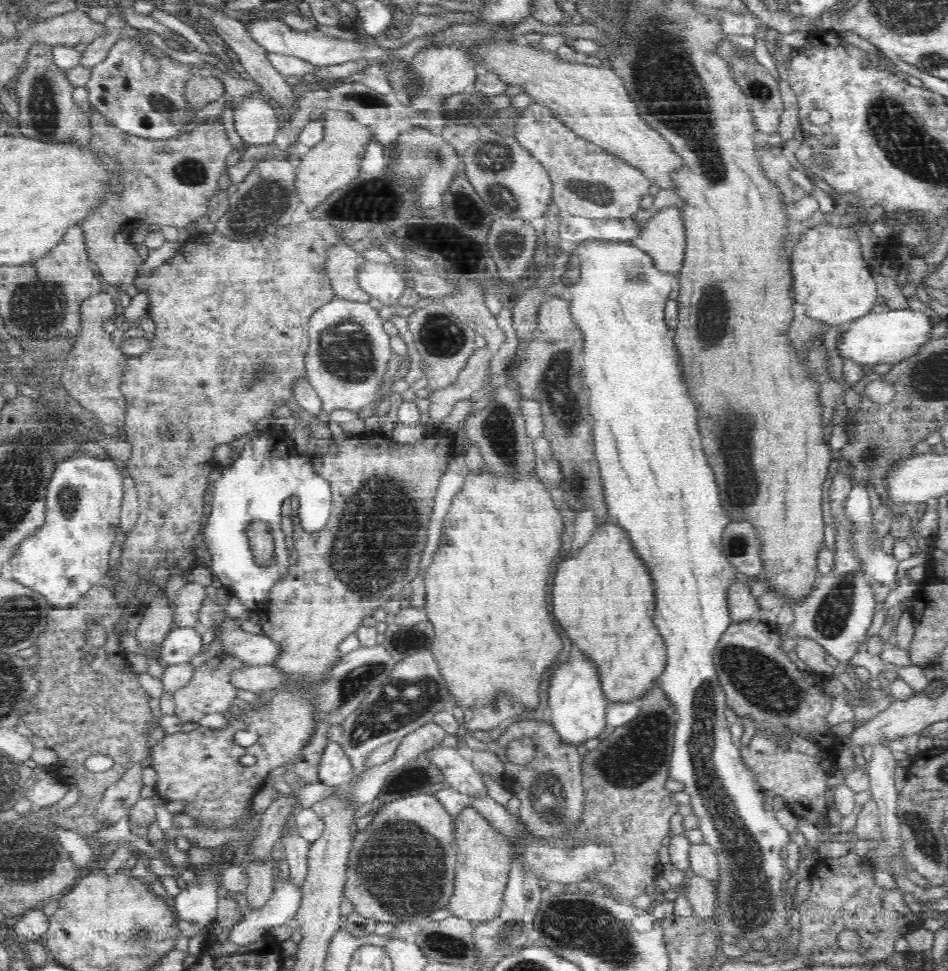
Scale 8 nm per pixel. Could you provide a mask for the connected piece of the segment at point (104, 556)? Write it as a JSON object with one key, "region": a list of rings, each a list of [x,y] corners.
{"region":[[[85,453],[67,457],[60,462],[52,474],[52,482],[48,484],[46,494],[45,521],[28,538],[25,538],[9,560],[14,580],[41,594],[49,602],[50,607],[69,607],[78,602],[96,582],[100,582],[108,572],[110,550],[116,540],[116,530],[122,528],[120,510],[124,498],[124,476],[115,466],[112,458],[95,458]]]}

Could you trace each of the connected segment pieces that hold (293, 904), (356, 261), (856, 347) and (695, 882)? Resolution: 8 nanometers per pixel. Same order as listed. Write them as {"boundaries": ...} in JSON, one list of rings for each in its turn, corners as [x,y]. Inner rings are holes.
{"boundaries":[[[[288,880],[288,882],[282,884],[278,891],[274,890],[270,900],[260,910],[246,911],[244,918],[231,930],[227,938],[232,943],[240,946],[254,943],[255,940],[266,934],[270,934],[280,943],[285,942],[290,939],[293,931],[296,929],[290,922],[292,922],[297,913],[302,897],[302,890]]],[[[347,244],[332,245],[327,250],[326,271],[327,277],[330,278],[332,290],[334,290],[336,298],[348,298],[356,302],[368,302],[370,299],[369,294],[366,294],[358,283],[359,270],[366,264],[363,253],[354,250]]],[[[892,310],[888,312],[868,313],[858,320],[849,323],[849,328],[838,338],[838,355],[846,361],[852,361],[860,367],[877,365],[896,365],[902,360],[911,358],[926,343],[930,334],[930,322],[924,314],[912,310]]],[[[689,875],[691,882],[683,891],[682,898],[690,904],[690,915],[694,918],[708,918],[713,916],[717,905],[717,892],[715,882],[710,882],[702,877]]]]}

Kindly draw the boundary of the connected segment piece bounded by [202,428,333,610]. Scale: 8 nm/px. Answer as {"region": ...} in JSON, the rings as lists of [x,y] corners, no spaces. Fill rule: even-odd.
{"region":[[[272,430],[270,432],[254,432],[256,438],[252,438],[250,444],[242,449],[242,454],[239,454],[238,460],[230,464],[230,468],[222,469],[222,476],[214,486],[214,498],[211,499],[211,513],[207,518],[207,524],[204,525],[202,535],[205,540],[205,545],[211,556],[211,571],[214,578],[220,580],[223,586],[236,595],[248,608],[254,610],[258,603],[261,603],[270,592],[270,589],[279,581],[290,569],[288,563],[288,550],[290,542],[280,529],[280,517],[282,502],[290,496],[298,496],[299,498],[299,517],[302,528],[308,532],[316,532],[322,530],[328,519],[331,516],[332,510],[332,495],[330,483],[322,476],[316,475],[315,464],[310,464],[308,458],[294,456],[292,450],[288,450],[286,460],[278,460],[284,456],[276,456],[276,454],[284,454],[284,450],[278,450],[280,446],[276,442],[286,441],[283,430]],[[262,521],[270,529],[271,535],[271,563],[269,566],[259,566],[255,561],[250,543],[247,542],[246,528],[250,526],[250,522]]]}

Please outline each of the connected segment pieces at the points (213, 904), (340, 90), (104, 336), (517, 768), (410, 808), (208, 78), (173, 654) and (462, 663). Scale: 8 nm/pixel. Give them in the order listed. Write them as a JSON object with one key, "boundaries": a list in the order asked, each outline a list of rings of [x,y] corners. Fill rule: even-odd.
{"boundaries":[[[[218,870],[202,872],[200,882],[188,884],[186,890],[174,897],[175,916],[186,922],[198,923],[199,929],[212,923],[216,918],[219,898],[216,896],[216,884],[210,882],[221,878],[222,872]]],[[[359,80],[336,82],[331,89],[312,88],[304,92],[304,94],[297,99],[298,109],[296,114],[290,118],[288,124],[284,124],[282,128],[279,128],[274,143],[272,144],[275,146],[260,145],[248,148],[237,165],[227,166],[226,178],[230,180],[232,186],[238,186],[244,180],[244,177],[251,170],[254,170],[254,166],[263,158],[268,158],[272,155],[285,156],[290,144],[298,140],[302,128],[307,125],[310,120],[314,120],[318,114],[323,114],[323,112],[328,109],[346,111],[352,114],[358,123],[366,125],[367,127],[371,126],[374,137],[378,138],[378,142],[384,144],[384,146],[392,145],[392,142],[395,142],[395,139],[400,133],[409,132],[412,130],[411,128],[414,127],[426,129],[432,134],[440,134],[442,124],[449,119],[445,117],[441,107],[437,107],[436,110],[431,110],[428,111],[428,114],[424,114],[424,112],[418,112],[418,110],[414,110],[414,108],[400,103],[398,97],[399,95],[395,92],[388,94],[377,93],[375,90],[372,90],[372,88],[368,88],[368,86],[359,82]]],[[[100,292],[83,300],[80,305],[80,318],[80,340],[68,353],[64,367],[58,372],[62,387],[84,409],[92,412],[100,423],[124,427],[127,406],[119,386],[127,356],[117,346],[116,340],[112,339],[112,331],[105,330],[102,326],[106,320],[117,318],[112,296]]],[[[522,719],[508,727],[496,740],[489,743],[490,751],[498,755],[504,765],[506,778],[512,784],[512,792],[518,796],[521,807],[517,818],[534,837],[558,838],[574,822],[580,822],[585,810],[585,794],[581,772],[581,756],[576,746],[564,744],[552,725],[534,719]],[[526,737],[536,745],[536,754],[522,766],[511,763],[506,756],[507,746],[516,739]]],[[[415,794],[383,805],[370,825],[353,839],[353,848],[347,863],[345,896],[358,914],[376,922],[399,922],[408,916],[430,915],[438,908],[447,908],[454,891],[457,849],[454,847],[454,817],[435,796]]],[[[211,72],[194,74],[186,82],[187,101],[191,102],[191,106],[195,106],[195,110],[202,110],[207,100],[214,101],[224,92],[224,85],[217,77],[211,75]]],[[[174,627],[163,640],[155,657],[166,666],[176,666],[182,662],[190,662],[192,657],[200,653],[201,635],[192,628]]],[[[486,470],[484,474],[470,474],[466,476],[466,481],[460,492],[454,496],[452,506],[444,518],[442,524],[442,536],[440,536],[440,544],[438,544],[438,552],[436,552],[436,562],[440,566],[438,572],[434,572],[434,566],[430,566],[426,570],[424,578],[424,590],[426,591],[426,610],[427,620],[432,623],[434,629],[434,640],[431,653],[437,660],[439,672],[445,682],[445,686],[450,693],[451,699],[455,706],[479,707],[483,704],[495,706],[495,702],[500,695],[512,692],[512,701],[524,704],[526,708],[536,708],[540,702],[540,682],[542,682],[542,674],[546,672],[546,668],[556,660],[560,650],[562,650],[562,640],[558,638],[556,626],[552,622],[550,610],[548,610],[548,588],[550,588],[550,562],[554,562],[554,558],[558,556],[558,550],[562,548],[562,530],[566,530],[562,522],[562,516],[556,504],[552,500],[548,492],[548,488],[544,485],[540,478],[534,474],[526,474],[522,478],[514,476],[496,476],[490,470]]]]}

